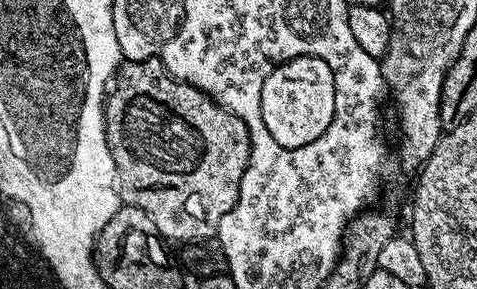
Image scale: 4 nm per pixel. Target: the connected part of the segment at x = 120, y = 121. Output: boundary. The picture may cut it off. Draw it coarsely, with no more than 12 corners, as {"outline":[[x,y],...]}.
{"outline":[[156,58],[105,105],[119,200],[213,240],[248,125]]}

